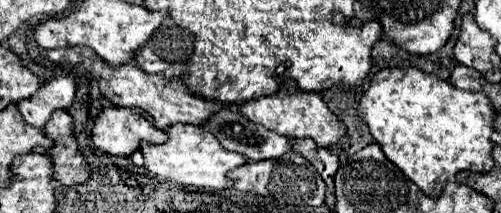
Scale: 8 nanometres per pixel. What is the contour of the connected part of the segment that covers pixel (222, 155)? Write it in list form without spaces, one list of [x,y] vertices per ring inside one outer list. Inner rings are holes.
[[[172,125],[166,129],[168,141],[162,145],[152,145],[152,143],[140,143],[140,151],[144,155],[144,167],[162,179],[168,179],[178,185],[188,185],[188,187],[202,187],[206,191],[222,191],[232,185],[228,181],[226,173],[244,165],[246,159],[240,157],[238,153],[226,151],[216,137],[206,131],[204,127],[198,125]]]

